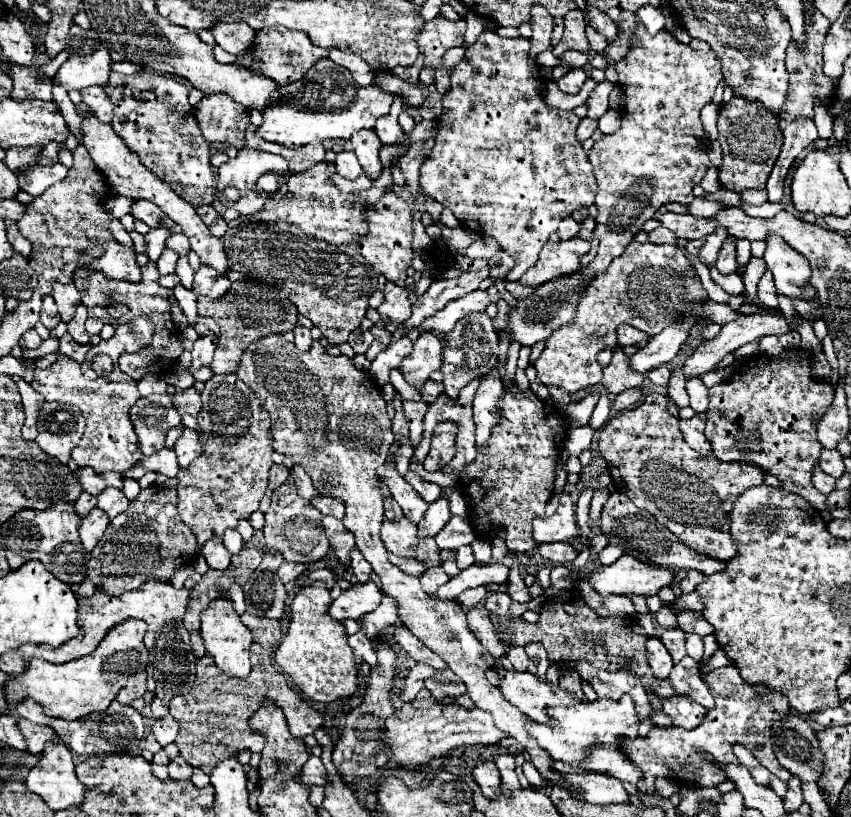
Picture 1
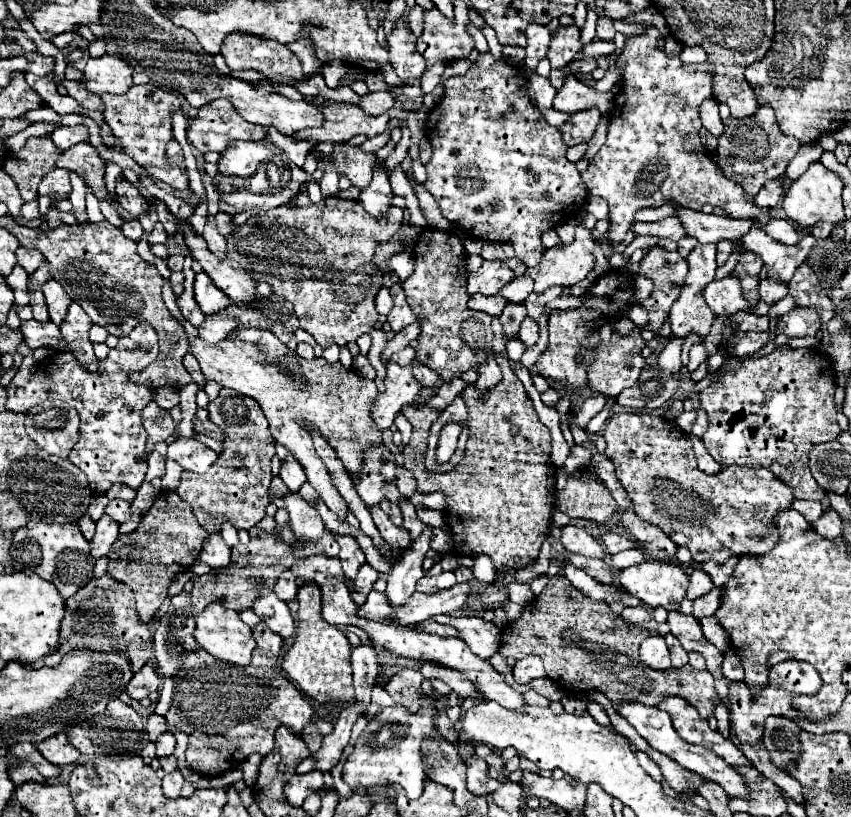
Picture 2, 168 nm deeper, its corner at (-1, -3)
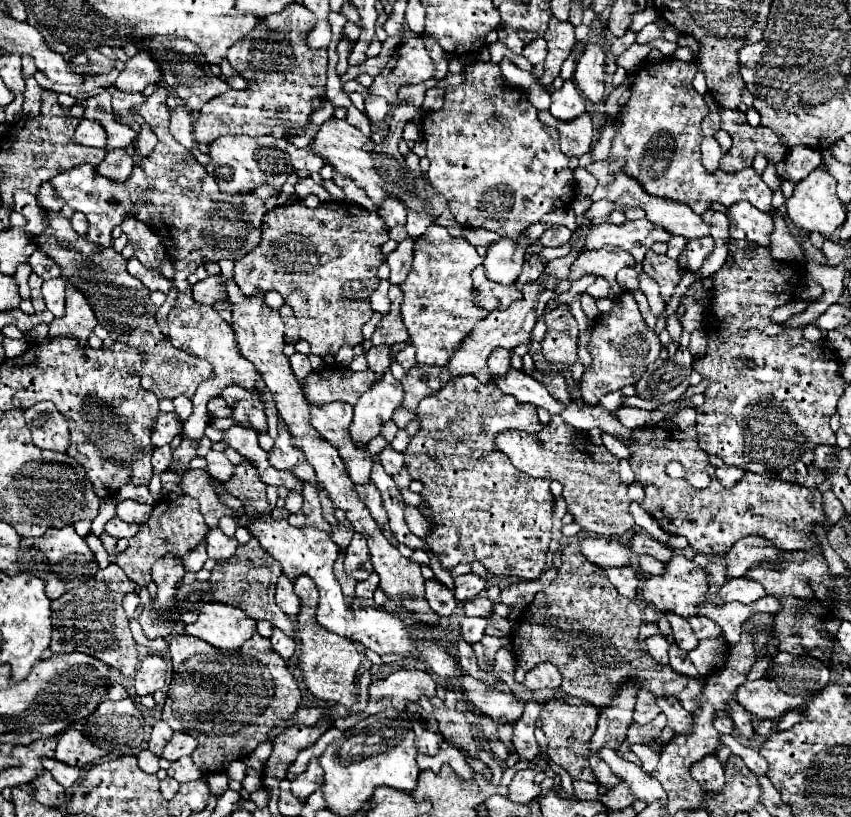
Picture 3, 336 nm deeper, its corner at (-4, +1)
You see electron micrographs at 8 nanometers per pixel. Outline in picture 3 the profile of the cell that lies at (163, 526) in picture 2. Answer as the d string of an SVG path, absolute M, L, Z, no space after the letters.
M178 496L174 500L162 500L154 506L152 516L146 524L140 526L138 534L130 538L130 546L116 556L116 564L128 574L128 578L140 586L148 586L152 582L152 566L164 554L176 554L182 558L190 550L194 550L208 534L208 526L198 510L198 502L188 496Z

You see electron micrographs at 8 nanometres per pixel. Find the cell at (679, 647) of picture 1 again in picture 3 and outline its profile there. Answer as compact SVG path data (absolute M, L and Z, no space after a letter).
M670 644L670 666L680 672L680 674L686 674L686 676L698 676L698 670L694 668L694 664L690 662L688 654L684 650L680 650L676 644Z

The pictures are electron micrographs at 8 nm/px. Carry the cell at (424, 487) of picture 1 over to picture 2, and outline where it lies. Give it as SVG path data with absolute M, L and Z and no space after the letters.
M399 466L397 470L395 470L395 478L397 478L397 488L399 488L399 492L403 494L403 496L411 496L411 494L415 494L417 490L415 490L415 480L411 478L411 472L407 470L407 468L403 468L403 466Z

